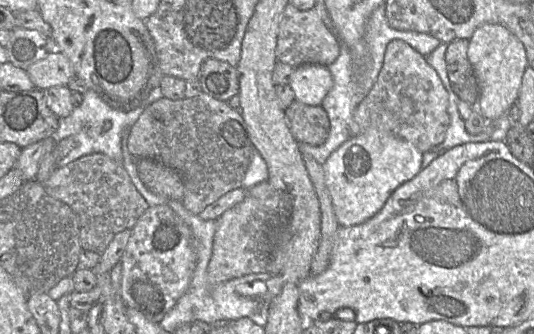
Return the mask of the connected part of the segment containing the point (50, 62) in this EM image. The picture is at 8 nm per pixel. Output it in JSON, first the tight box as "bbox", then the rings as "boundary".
{"bbox":[26,49,77,90],"boundary":[[[56,49],[30,65],[26,70],[35,88],[47,90],[55,86],[66,86],[69,80],[77,77],[66,55]]]}

